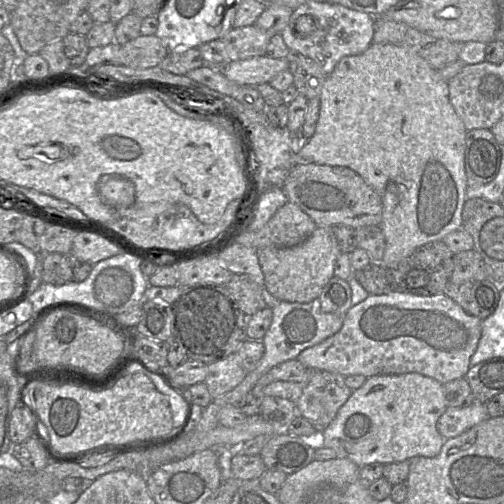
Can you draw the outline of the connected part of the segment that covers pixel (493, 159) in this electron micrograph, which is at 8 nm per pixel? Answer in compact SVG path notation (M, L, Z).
M473 129L465 134L464 164L467 187L478 188L498 174L501 146L490 129Z

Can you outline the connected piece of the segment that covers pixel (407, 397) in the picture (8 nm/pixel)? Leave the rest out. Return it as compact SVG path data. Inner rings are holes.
M419 373L375 375L353 390L332 423L323 432L318 432L318 438L320 445L334 449L338 458L347 458L359 467L374 463L388 465L414 457L434 458L439 455L445 442L437 423L447 408L443 384L434 378Z

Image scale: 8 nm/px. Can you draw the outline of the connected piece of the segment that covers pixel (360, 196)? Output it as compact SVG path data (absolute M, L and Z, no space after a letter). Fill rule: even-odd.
M297 163L287 175L282 190L289 202L296 204L317 227L344 225L356 229L379 225L382 220L380 196L359 174L347 167Z

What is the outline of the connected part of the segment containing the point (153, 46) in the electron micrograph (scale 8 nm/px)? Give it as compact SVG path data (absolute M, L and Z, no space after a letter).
M140 35L121 45L124 66L134 69L157 68L169 51L156 35Z

